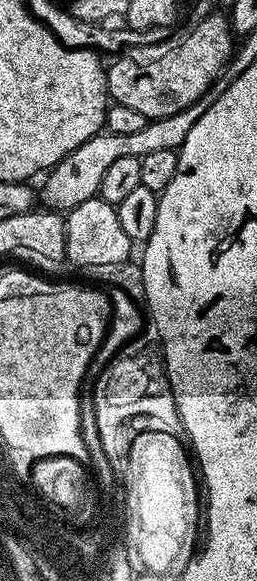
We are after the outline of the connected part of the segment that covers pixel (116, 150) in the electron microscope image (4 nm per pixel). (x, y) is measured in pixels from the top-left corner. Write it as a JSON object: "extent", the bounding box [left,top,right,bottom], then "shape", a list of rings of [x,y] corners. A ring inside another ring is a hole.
{"extent":[40,93,215,212],"shape":[[[208,93],[194,106],[189,106],[184,112],[176,112],[176,116],[164,116],[147,121],[140,132],[126,134],[111,134],[103,132],[92,136],[92,140],[84,140],[80,148],[68,152],[64,160],[60,160],[53,168],[41,179],[40,202],[47,210],[55,212],[69,212],[76,208],[76,204],[84,204],[84,200],[95,197],[100,188],[100,180],[104,180],[104,172],[115,160],[120,160],[120,156],[144,157],[148,152],[160,152],[163,148],[178,150],[184,144],[188,132],[204,116],[204,112],[214,103],[215,95]]]}

